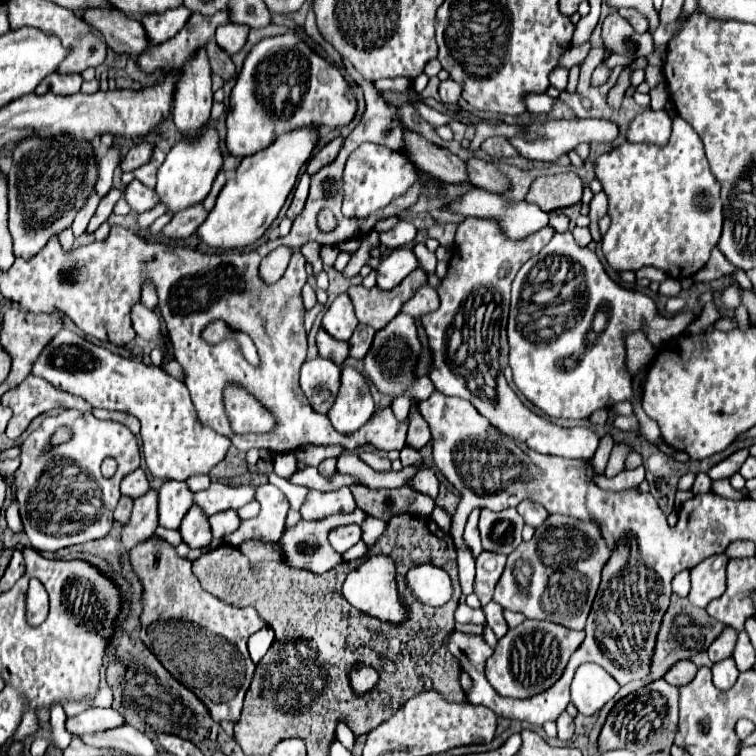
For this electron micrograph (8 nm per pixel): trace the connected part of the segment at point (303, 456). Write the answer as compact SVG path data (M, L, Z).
M327 445L327 447L305 447L301 451L297 451L297 461L303 461L307 465L317 467L321 461L333 457L337 459L343 453L343 447L335 447L335 445Z

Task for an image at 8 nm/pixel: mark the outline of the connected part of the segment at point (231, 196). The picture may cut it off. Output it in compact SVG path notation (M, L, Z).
M309 125L277 135L269 147L245 157L237 167L237 179L225 183L207 221L197 229L197 235L215 249L235 249L255 243L275 221L301 173L301 167L309 161L311 151L317 147L317 143L317 127Z

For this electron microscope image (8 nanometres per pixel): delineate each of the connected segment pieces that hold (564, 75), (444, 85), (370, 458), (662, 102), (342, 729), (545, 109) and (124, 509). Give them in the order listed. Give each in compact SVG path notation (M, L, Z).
M557 67L557 71L553 71L553 75L549 77L551 79L551 85L559 91L563 91L567 87L567 79L569 79L569 69L565 67Z
M453 79L441 81L439 97L441 97L443 103L457 103L457 99L459 99L459 85Z
M363 452L359 454L359 457L376 471L388 471L391 469L391 461L388 458L377 457L372 452Z
M659 83L657 87L653 87L653 89L649 91L649 95L651 95L651 109L653 109L653 111L657 111L657 109L663 109L663 107L667 105L669 93L667 93L667 87L665 87L665 83Z
M339 721L339 723L337 723L337 741L341 741L349 751L353 751L353 747L355 747L355 735L353 735L353 731L347 727L345 721Z
M547 93L545 95L529 95L529 99L525 99L525 101L527 101L529 111L535 113L535 115L549 113L553 109L553 105L555 105L555 99L549 97Z
M121 497L119 503L117 503L117 509L115 509L115 521L125 525L125 523L129 521L129 511L131 511L131 507L133 507L133 499Z

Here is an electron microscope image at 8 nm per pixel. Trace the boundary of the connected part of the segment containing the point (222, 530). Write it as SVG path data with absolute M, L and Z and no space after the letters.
M223 511L221 515L213 515L213 519L209 519L209 527L213 539L223 539L239 527L239 517L235 511Z

